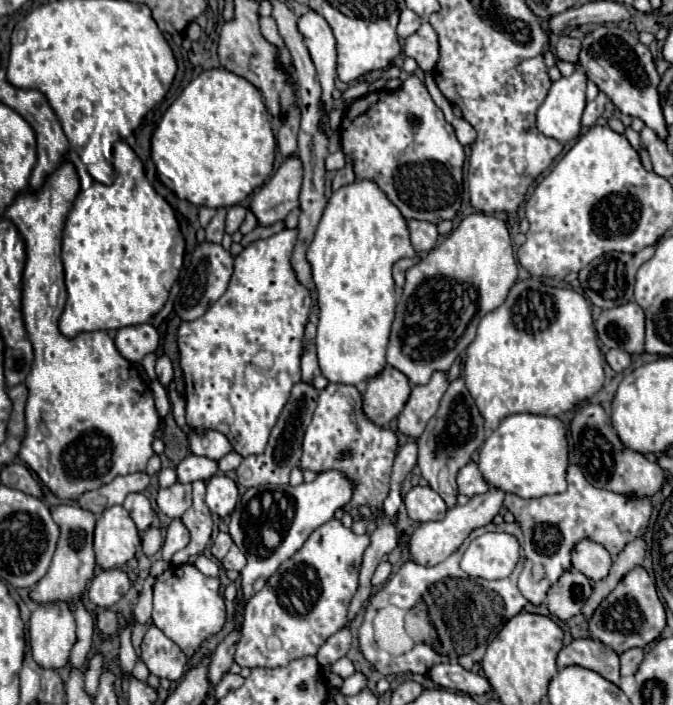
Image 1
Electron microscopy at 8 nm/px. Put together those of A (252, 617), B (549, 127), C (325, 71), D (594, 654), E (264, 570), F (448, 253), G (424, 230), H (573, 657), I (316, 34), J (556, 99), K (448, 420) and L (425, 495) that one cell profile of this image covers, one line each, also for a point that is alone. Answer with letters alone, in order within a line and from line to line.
A
B J
C I
D H
E
F
G
K
L

